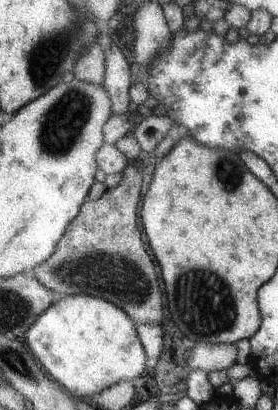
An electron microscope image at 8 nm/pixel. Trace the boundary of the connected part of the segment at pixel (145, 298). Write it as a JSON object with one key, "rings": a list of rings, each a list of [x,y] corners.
{"rings":[[[129,161],[117,186],[107,188],[96,200],[82,203],[80,212],[66,225],[54,252],[33,266],[31,273],[46,288],[62,296],[97,296],[122,308],[135,322],[160,323],[164,312],[162,290],[156,266],[138,228],[142,173],[136,161]]]}

